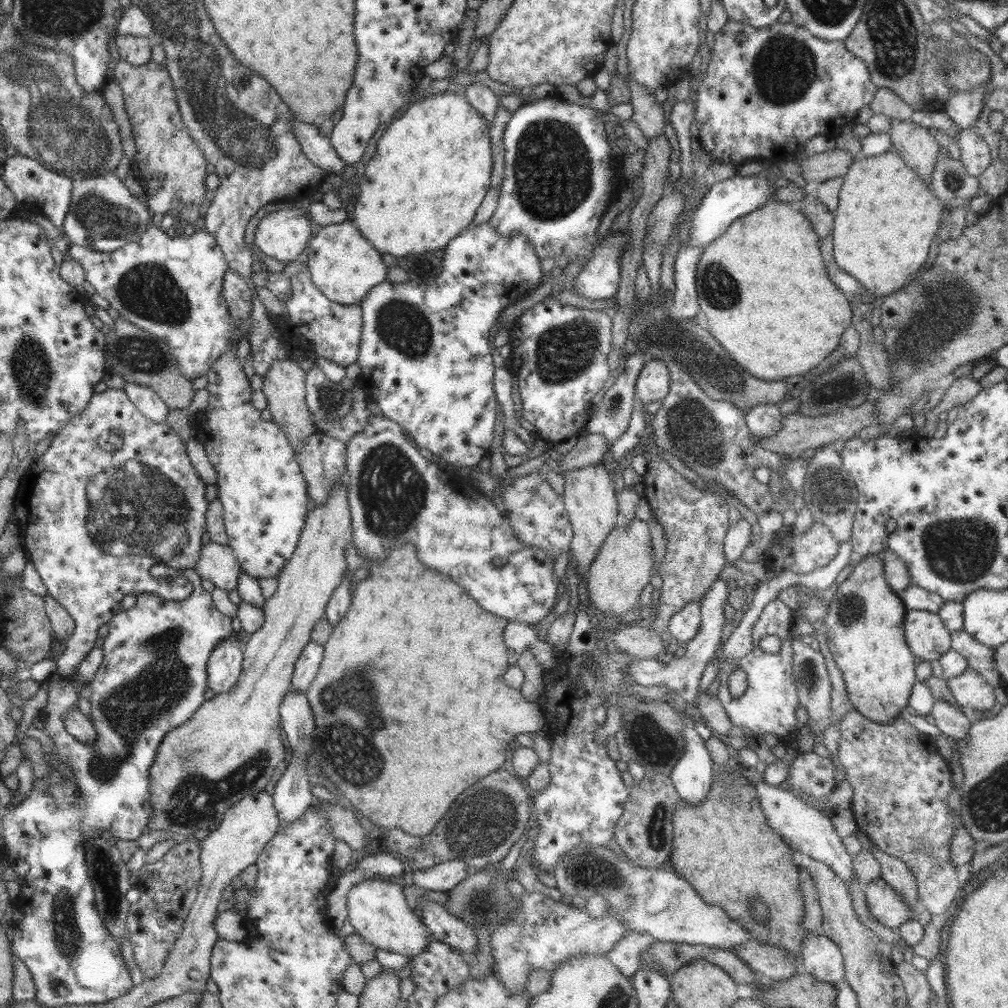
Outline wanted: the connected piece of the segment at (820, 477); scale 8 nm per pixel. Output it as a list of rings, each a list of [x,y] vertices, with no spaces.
[[[832,446],[818,448],[808,458],[805,474],[804,500],[808,504],[813,521],[825,524],[833,537],[840,542],[851,539],[854,511],[856,510],[857,486],[845,471],[841,456]]]

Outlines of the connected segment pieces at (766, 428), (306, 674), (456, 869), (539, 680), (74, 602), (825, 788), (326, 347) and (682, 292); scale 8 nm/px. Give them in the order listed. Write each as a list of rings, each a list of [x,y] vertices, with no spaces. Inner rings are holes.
[[[757,404],[745,411],[749,431],[755,438],[777,434],[781,429],[780,404]]]
[[[312,640],[306,644],[300,657],[296,660],[293,670],[290,686],[293,690],[299,690],[299,692],[305,692],[307,690],[319,671],[324,650],[324,646],[312,642]]]
[[[452,860],[430,869],[414,869],[413,880],[420,888],[442,892],[452,890],[468,874],[469,869],[464,862]]]
[[[532,652],[518,654],[513,662],[524,673],[521,693],[526,700],[541,702],[545,692],[544,670],[537,664]]]
[[[107,388],[103,392],[94,393],[90,402],[85,406],[84,410],[75,414],[64,428],[58,431],[58,434],[52,439],[49,448],[39,456],[35,461],[31,460],[28,471],[22,478],[22,488],[19,490],[19,499],[14,502],[14,514],[21,519],[18,520],[18,526],[21,528],[25,554],[27,560],[30,561],[34,568],[39,571],[42,583],[48,590],[48,595],[54,598],[72,617],[75,623],[75,630],[72,636],[66,642],[66,650],[62,656],[58,657],[57,675],[66,676],[72,674],[80,665],[80,662],[86,658],[90,650],[94,648],[97,639],[98,629],[110,623],[110,620],[122,610],[121,602],[126,595],[138,596],[141,593],[153,593],[158,597],[170,601],[182,601],[192,594],[192,583],[187,579],[181,578],[156,578],[152,577],[149,571],[155,564],[163,564],[176,569],[192,568],[194,569],[198,562],[202,547],[202,535],[204,534],[205,514],[209,509],[209,502],[206,500],[206,486],[202,481],[196,469],[190,463],[190,459],[186,454],[186,444],[180,439],[178,433],[174,432],[168,424],[157,423],[146,418],[135,406],[130,402],[126,393],[122,389]],[[106,430],[119,430],[123,437],[123,445],[114,451],[103,450],[98,445],[98,436]]]
[[[814,751],[794,756],[789,775],[786,781],[791,785],[790,792],[795,795],[805,792],[820,799],[840,786],[834,779],[834,765],[830,757],[822,757]]]
[[[306,269],[292,275],[289,281],[292,294],[289,299],[284,300],[284,314],[271,315],[273,325],[277,328],[277,337],[292,348],[316,352],[318,356],[344,368],[357,362],[363,327],[363,312],[359,303],[346,306],[326,298],[320,289],[316,288]]]
[[[681,248],[675,258],[675,293],[673,299],[668,301],[667,310],[670,320],[692,319],[700,314],[699,302],[697,299],[696,269],[701,257],[703,248]]]

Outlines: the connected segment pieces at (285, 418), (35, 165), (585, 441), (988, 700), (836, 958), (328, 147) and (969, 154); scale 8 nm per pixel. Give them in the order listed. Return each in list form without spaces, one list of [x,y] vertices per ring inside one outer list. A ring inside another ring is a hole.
[[[286,357],[282,360],[275,360],[263,378],[262,388],[267,400],[267,409],[271,414],[271,418],[273,418],[272,422],[276,423],[286,433],[286,438],[289,440],[295,454],[297,448],[304,444],[311,434],[318,431],[315,425],[316,421],[311,419],[311,413],[305,401],[306,373],[303,369],[298,363],[294,363]]]
[[[19,154],[8,157],[2,166],[4,174],[2,174],[1,179],[18,202],[16,208],[40,213],[46,216],[54,226],[62,228],[72,198],[73,180],[48,170],[32,158]]]
[[[601,434],[578,436],[576,445],[559,460],[558,473],[562,475],[565,471],[600,463],[603,456],[610,451],[610,446],[612,444],[609,444]]]
[[[973,669],[946,680],[958,706],[990,712],[995,704],[994,688]]]
[[[806,932],[800,959],[806,972],[820,982],[842,984],[845,981],[843,954],[827,936]]]
[[[298,120],[292,121],[292,127],[294,127],[294,137],[300,143],[302,152],[308,160],[329,176],[344,172],[347,164],[338,156],[331,141],[319,133],[318,124],[308,125]]]
[[[973,128],[962,129],[958,143],[960,143],[961,162],[965,170],[976,178],[991,164],[991,151],[984,140],[978,136]]]

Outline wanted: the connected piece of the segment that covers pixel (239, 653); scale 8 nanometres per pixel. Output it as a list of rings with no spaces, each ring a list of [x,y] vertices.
[[[235,632],[224,638],[210,654],[207,663],[207,687],[216,695],[228,692],[236,684],[244,662],[243,650]]]

